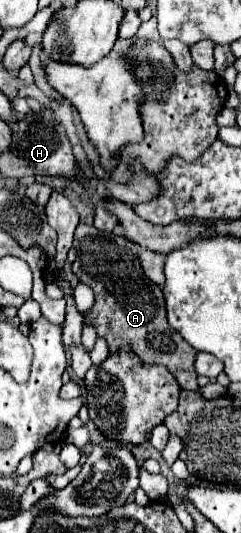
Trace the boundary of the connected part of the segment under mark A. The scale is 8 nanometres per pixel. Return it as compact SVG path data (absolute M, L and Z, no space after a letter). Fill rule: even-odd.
M79 224L73 248L77 250L73 274L95 292L95 304L85 314L85 322L95 328L99 338L107 340L109 350L119 352L127 346L145 364L163 364L169 368L183 390L199 390L197 372L193 368L197 352L167 324L163 290L143 274L137 246L113 232L103 236L95 226Z

